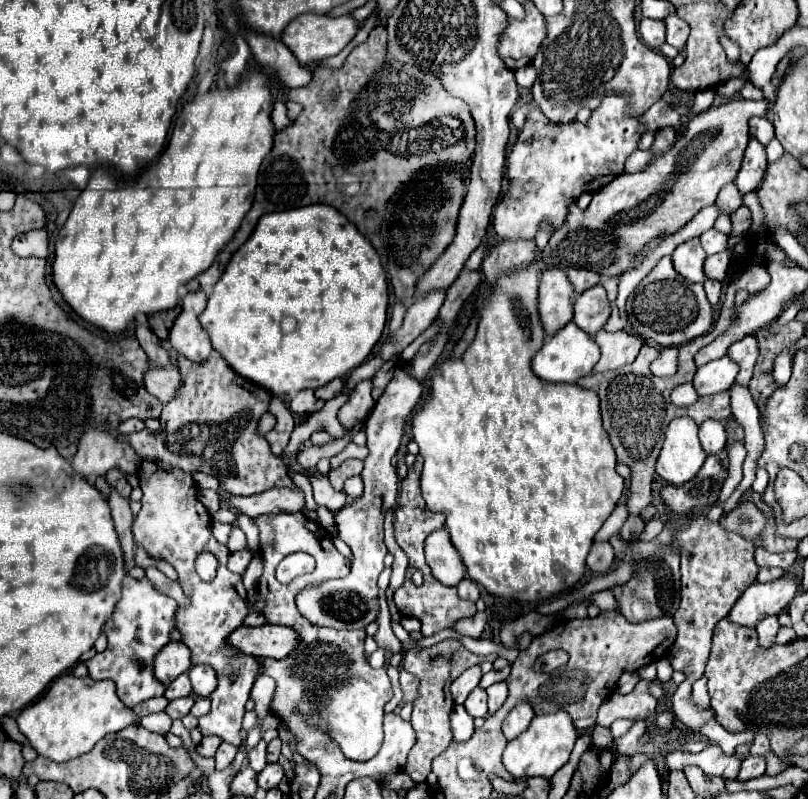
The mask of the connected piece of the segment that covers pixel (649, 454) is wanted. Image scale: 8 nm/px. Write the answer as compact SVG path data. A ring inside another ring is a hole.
M749 265L745 267L745 273L729 283L727 291L725 291L725 301L721 307L721 315L717 319L717 325L699 339L693 339L691 343L683 345L679 351L679 369L673 377L655 377L651 373L651 363L659 357L659 349L643 345L637 359L631 365L619 367L617 371L605 371L605 373L591 373L587 377L579 379L579 385L585 389L591 389L599 395L601 399L601 415L603 415L603 427L611 437L611 445L617 453L617 463L629 465L631 469L631 483L629 483L629 497L627 497L627 509L629 515L639 515L649 503L651 503L651 481L655 475L655 461L659 455L659 449L663 445L663 433L669 425L671 419L679 417L679 415L689 415L695 419L695 423L699 425L703 419L717 419L717 421L725 421L731 415L731 407L729 407L729 391L721 391L717 395L709 395L709 397L699 397L699 401L691 407L675 407L669 401L669 393L673 387L681 385L681 383L691 383L697 367L693 363L693 355L703 347L709 345L717 335L721 335L731 323L733 323L733 315L735 313L735 295L741 289L747 289L749 293L757 293L759 287L757 285L769 285L769 275L765 271L763 265Z

